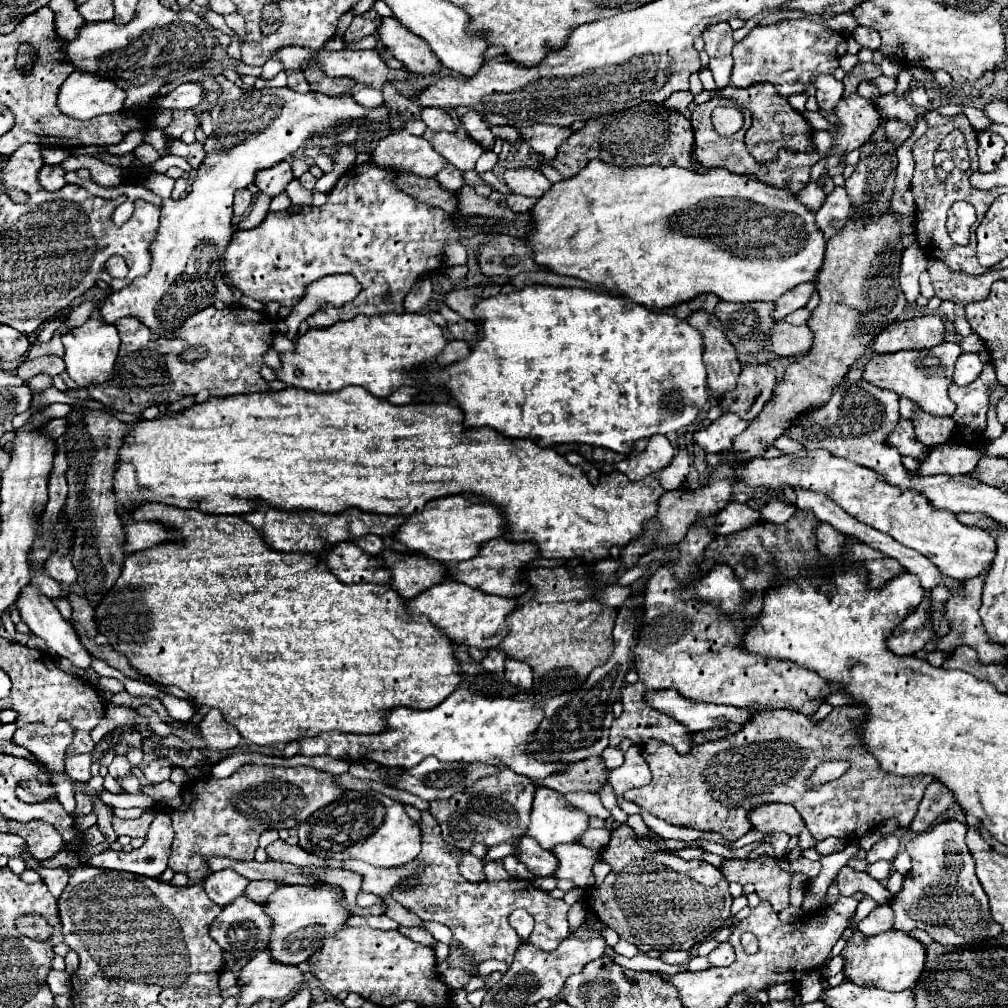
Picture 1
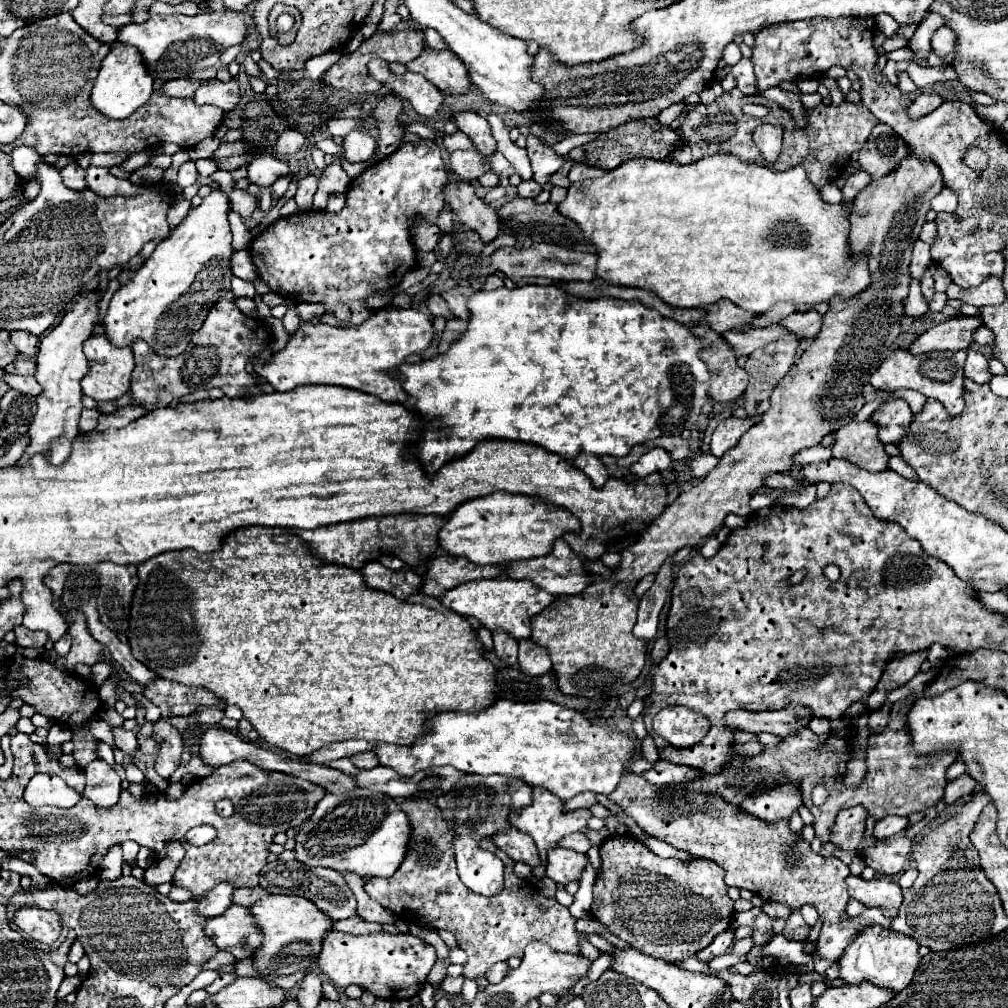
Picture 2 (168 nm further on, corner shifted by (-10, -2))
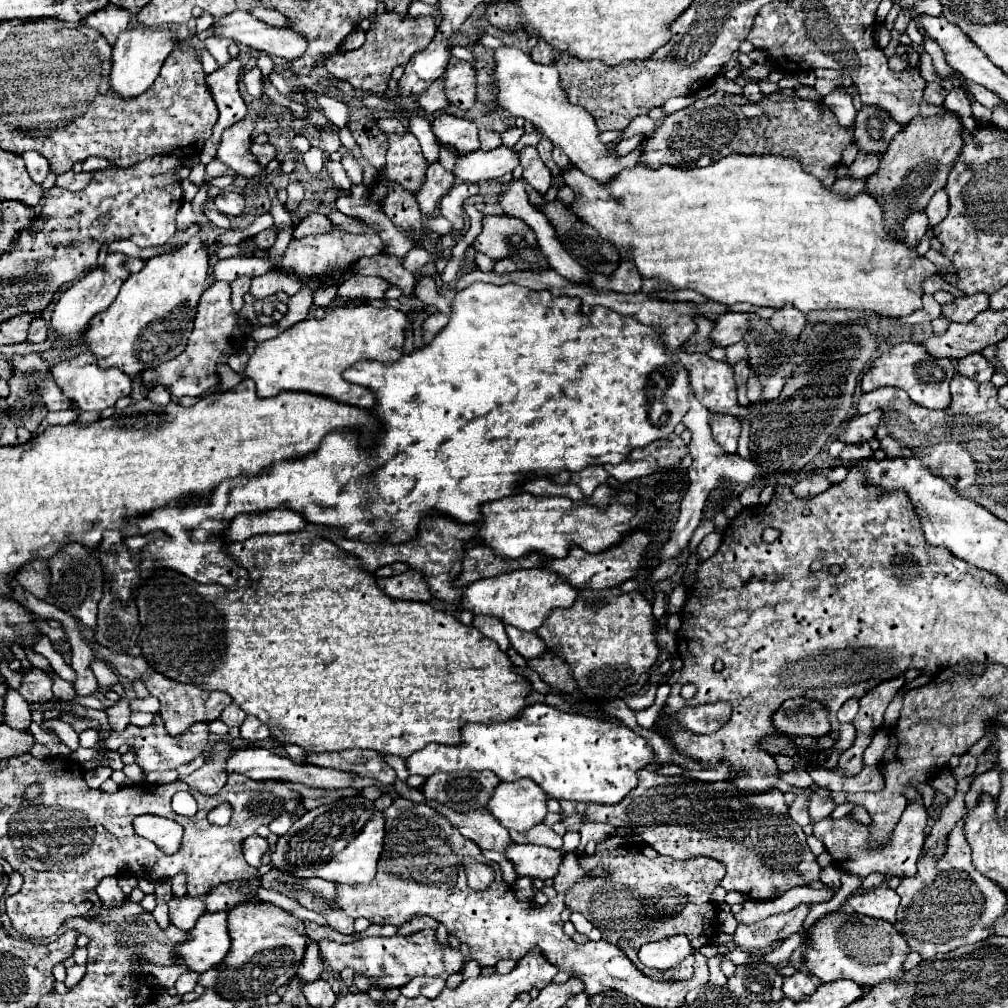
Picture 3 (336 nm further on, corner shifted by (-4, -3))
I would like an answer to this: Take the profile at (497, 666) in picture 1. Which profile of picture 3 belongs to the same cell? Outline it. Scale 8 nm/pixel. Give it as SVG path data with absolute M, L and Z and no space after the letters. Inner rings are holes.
M474 616L472 626L478 628L484 636L492 638L494 642L498 642L498 646L500 646L504 652L510 648L508 636L506 636L506 632L504 632L504 624L502 624L502 620L498 620L496 616Z

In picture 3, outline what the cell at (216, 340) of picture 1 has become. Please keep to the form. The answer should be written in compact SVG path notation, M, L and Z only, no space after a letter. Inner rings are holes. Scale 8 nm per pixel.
M214 282L202 296L194 316L194 330L190 334L190 346L176 358L160 364L158 368L142 372L144 384L168 386L170 394L180 396L200 396L210 388L218 386L216 364L228 362L228 356L238 352L244 346L244 334L236 326L236 312L230 304L230 286L226 282Z

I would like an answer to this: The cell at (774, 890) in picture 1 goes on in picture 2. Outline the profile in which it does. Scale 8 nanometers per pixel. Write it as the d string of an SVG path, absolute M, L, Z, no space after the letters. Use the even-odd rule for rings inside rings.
M634 773L622 777L608 799L618 803L648 835L676 849L686 849L692 855L718 863L726 871L728 887L748 889L764 901L770 899L788 905L790 911L800 909L804 903L816 907L824 917L820 949L814 953L816 957L838 961L862 929L872 925L890 927L892 917L886 917L880 907L866 909L856 919L842 919L848 901L848 867L836 857L816 857L810 845L790 831L788 823L760 823L760 819L736 811L736 807L728 807L722 799L712 799L712 795L684 795L674 787L672 791L660 793L658 785L650 785Z

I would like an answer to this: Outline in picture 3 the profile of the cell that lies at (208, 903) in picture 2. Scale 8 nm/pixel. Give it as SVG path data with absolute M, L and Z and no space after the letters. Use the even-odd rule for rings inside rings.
M182 896L182 898L172 898L168 902L170 908L170 924L190 932L198 920L198 916L204 914L204 902L194 896Z

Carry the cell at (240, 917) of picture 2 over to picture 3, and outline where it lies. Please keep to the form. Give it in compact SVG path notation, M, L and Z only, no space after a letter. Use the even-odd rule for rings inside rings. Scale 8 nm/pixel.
M206 912L198 918L194 930L188 932L184 944L172 950L174 958L180 958L178 964L186 966L192 972L204 972L214 968L224 960L230 948L226 912Z

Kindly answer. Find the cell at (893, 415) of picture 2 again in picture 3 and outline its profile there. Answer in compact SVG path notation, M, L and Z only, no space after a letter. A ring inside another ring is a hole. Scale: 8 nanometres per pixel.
M874 410L874 412L868 412L864 416L850 418L846 422L844 430L838 432L838 440L844 442L844 444L858 444L858 442L864 442L864 440L868 442L870 438L874 438L880 416L882 416L882 412Z

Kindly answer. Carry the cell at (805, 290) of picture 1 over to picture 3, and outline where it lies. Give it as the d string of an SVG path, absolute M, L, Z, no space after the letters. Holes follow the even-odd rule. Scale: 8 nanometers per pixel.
M722 314L710 332L710 342L714 346L728 348L742 340L748 324L748 314Z

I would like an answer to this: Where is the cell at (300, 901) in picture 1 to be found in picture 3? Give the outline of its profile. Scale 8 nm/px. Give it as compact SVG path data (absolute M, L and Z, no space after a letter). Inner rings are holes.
M268 902L230 908L228 932L232 946L226 958L218 964L222 974L214 986L214 990L226 1000L256 1000L258 996L268 996L280 990L296 974L306 950L302 920Z

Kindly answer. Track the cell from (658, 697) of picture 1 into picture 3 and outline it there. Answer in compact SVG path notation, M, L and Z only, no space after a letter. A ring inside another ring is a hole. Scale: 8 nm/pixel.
M796 698L786 700L774 714L774 726L788 736L826 736L832 730L828 710L820 700Z

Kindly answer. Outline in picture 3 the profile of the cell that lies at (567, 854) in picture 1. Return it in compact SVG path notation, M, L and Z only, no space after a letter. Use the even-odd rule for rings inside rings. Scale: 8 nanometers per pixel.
M510 844L506 850L506 858L514 864L514 870L520 878L524 876L530 880L554 878L562 864L560 850L532 844Z

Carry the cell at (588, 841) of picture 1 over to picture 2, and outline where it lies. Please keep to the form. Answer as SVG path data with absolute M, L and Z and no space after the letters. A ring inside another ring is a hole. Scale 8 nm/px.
M576 833L576 835L568 835L568 839L564 839L564 843L560 843L560 845L568 847L568 849L576 849L580 853L586 853L592 847L592 841L584 833Z

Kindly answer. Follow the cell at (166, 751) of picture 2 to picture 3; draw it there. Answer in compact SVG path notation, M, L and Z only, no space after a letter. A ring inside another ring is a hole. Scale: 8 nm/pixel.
M160 714L154 716L154 722L150 726L142 728L134 725L128 725L128 728L120 734L110 732L108 738L104 738L104 746L111 751L117 751L120 745L126 744L128 748L134 750L136 756L136 764L144 770L144 772L152 772L152 770L176 770L180 764L186 764L190 760L194 760L204 750L208 750L208 738L210 738L210 730L208 724L192 724L184 734L180 736L170 736L164 728L164 722L160 718Z

